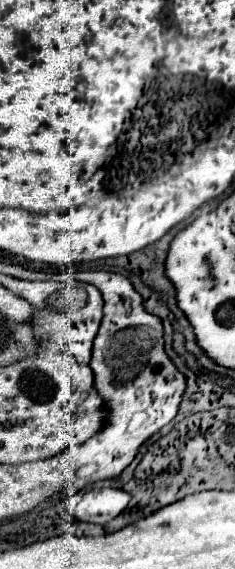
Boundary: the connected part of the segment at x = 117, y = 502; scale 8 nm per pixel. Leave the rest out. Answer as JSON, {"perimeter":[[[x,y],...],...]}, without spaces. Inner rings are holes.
{"perimeter":[[[90,488],[84,490],[82,500],[74,506],[78,520],[92,524],[106,524],[118,516],[130,502],[130,494],[120,488]]]}

